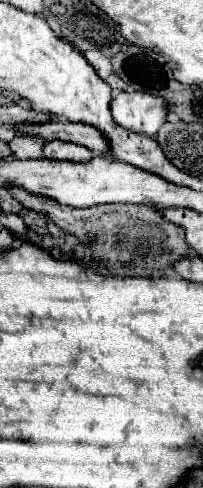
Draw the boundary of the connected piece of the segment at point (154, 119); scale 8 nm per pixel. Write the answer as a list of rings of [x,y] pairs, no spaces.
[[[118,93],[114,95],[110,109],[118,125],[148,137],[156,137],[166,121],[166,101],[150,93]]]

